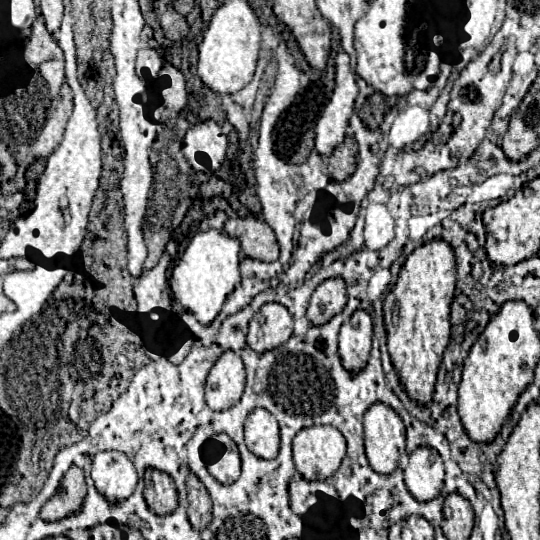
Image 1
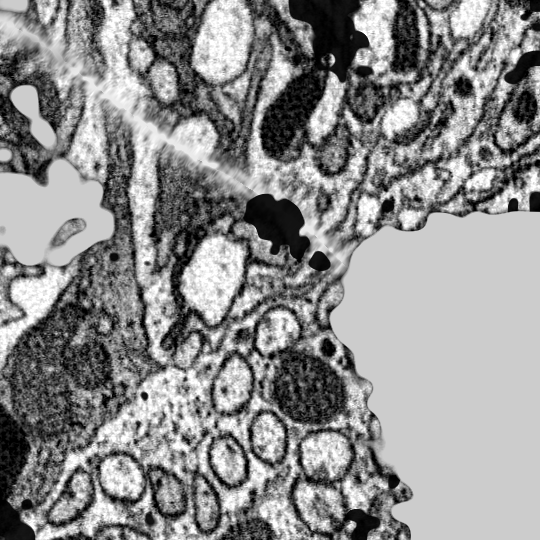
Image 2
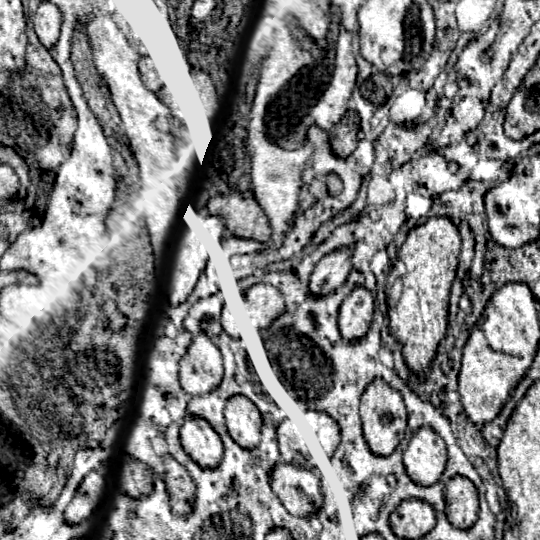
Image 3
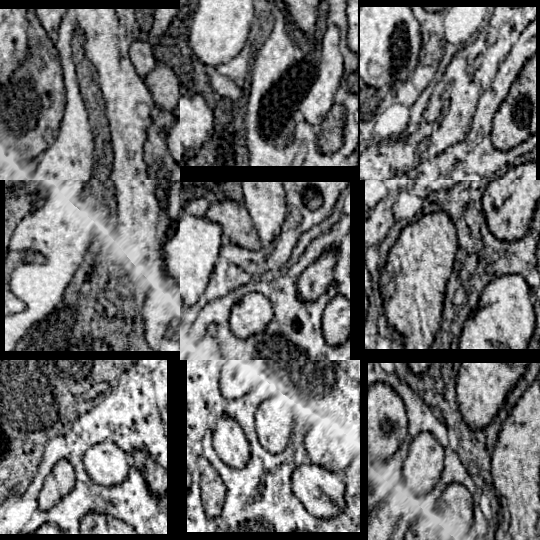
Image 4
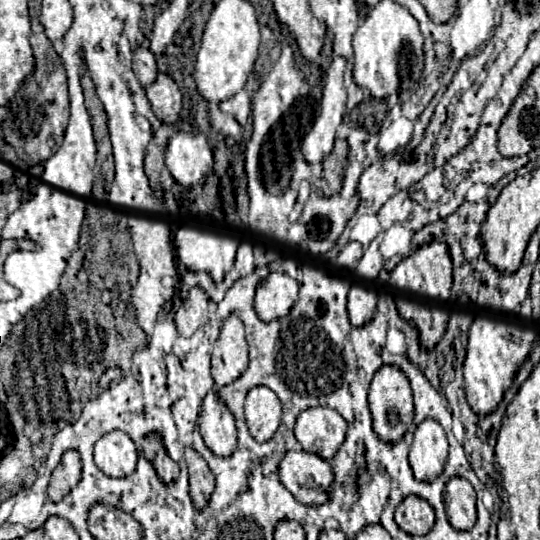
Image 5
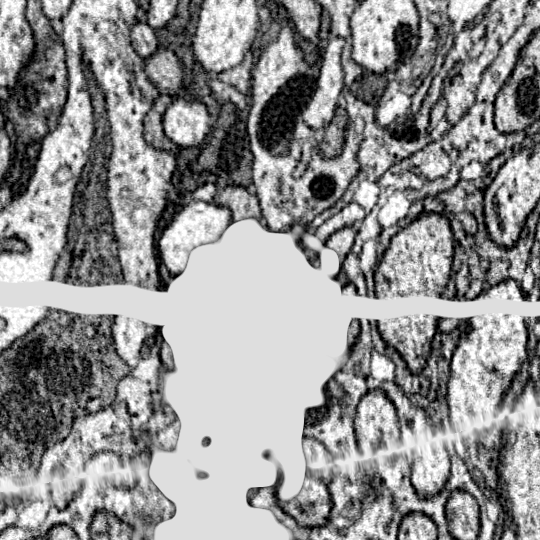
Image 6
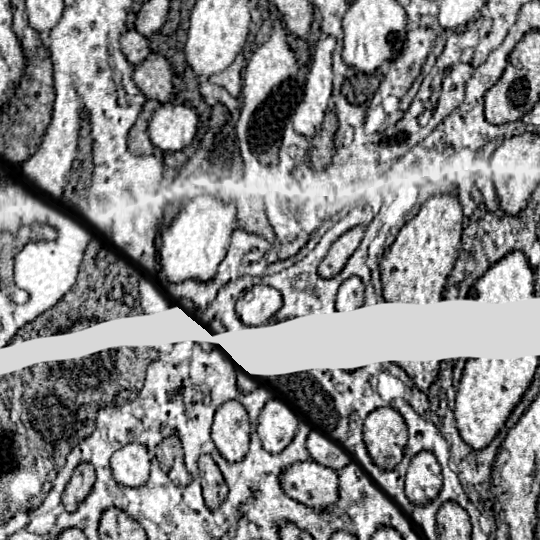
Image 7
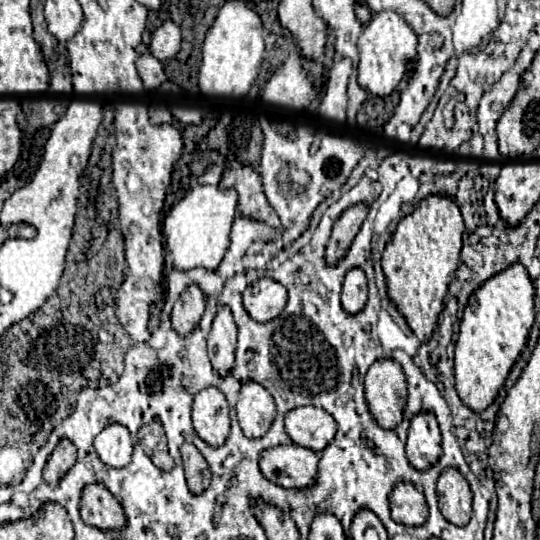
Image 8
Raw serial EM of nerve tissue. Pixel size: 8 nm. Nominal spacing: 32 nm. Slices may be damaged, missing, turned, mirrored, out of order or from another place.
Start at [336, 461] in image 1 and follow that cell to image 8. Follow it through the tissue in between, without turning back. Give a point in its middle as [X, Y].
[308, 426]

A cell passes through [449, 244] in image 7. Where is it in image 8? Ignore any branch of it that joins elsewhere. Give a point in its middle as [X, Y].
[417, 268]

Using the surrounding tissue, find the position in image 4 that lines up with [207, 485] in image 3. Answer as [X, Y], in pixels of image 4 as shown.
[235, 490]

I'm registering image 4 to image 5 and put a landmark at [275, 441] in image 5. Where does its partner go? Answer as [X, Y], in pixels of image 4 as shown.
[284, 451]

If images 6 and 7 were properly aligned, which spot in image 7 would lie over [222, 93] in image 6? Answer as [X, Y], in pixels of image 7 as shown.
[213, 97]

